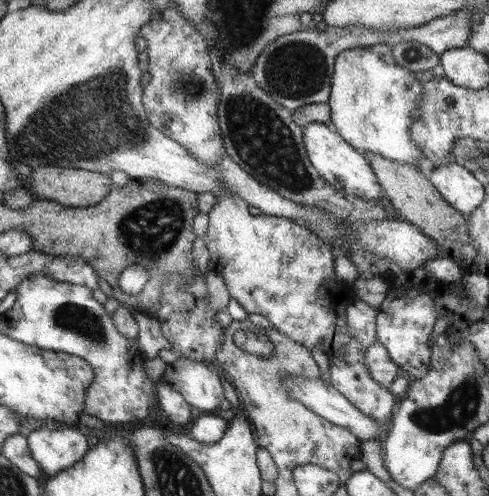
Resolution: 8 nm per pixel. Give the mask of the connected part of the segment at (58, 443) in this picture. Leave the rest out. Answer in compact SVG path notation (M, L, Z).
M62 423L53 430L42 427L26 436L32 458L42 468L43 479L71 468L90 448L79 424Z

